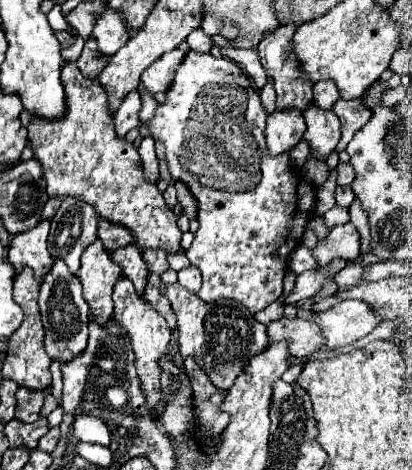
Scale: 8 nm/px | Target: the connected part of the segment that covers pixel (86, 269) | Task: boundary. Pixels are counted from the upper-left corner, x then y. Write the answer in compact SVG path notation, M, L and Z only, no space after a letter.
M100 240L84 250L78 278L82 282L84 300L90 304L90 318L100 326L106 326L106 322L112 318L112 290L120 274L120 266L112 262Z

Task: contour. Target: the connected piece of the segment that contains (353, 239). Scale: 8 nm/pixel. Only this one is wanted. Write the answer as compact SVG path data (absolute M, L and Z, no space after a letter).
M350 222L330 228L330 234L318 240L316 248L312 250L312 256L316 258L316 262L320 262L320 266L326 266L334 258L352 262L358 258L358 254L360 254L360 236Z

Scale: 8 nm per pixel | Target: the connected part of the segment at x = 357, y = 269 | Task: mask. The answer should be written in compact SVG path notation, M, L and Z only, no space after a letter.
M348 264L346 268L342 268L336 274L338 290L346 290L346 288L358 284L360 282L360 276L362 276L362 270L364 270L364 264Z

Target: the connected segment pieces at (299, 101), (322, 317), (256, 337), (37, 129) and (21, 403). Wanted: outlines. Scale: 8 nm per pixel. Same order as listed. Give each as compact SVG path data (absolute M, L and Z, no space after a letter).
M280 26L278 30L274 30L274 34L266 36L262 40L262 44L258 44L258 56L260 56L260 62L266 70L266 74L274 80L274 90L276 90L276 110L290 110L290 108L296 108L300 112L306 110L306 106L310 106L312 102L312 86L308 80L302 78L302 70L298 68L298 62L294 56L286 56L286 46L290 46L292 42L292 36L294 36L294 30L298 26Z
M344 300L326 312L300 310L298 316L316 322L326 340L326 348L332 350L368 336L378 326L374 310L360 300Z
M162 284L162 294L170 300L170 306L178 318L178 336L180 336L180 356L186 360L192 356L196 364L208 374L210 382L214 382L220 394L228 392L238 374L242 374L246 362L266 350L268 336L266 326L254 320L242 304L236 302L222 302L222 304L206 304L196 294L184 290L180 284Z
M76 62L62 68L62 84L68 104L64 118L48 122L34 118L28 112L20 114L22 126L28 128L28 144L44 170L46 194L50 198L82 198L86 204L94 206L100 218L132 230L134 244L140 250L160 248L166 254L178 252L182 232L176 226L176 216L170 208L166 208L158 188L144 180L136 146L116 136L104 88L98 80L84 78Z
M22 386L16 390L16 416L20 422L36 422L38 420L38 412L42 408L44 398L50 394L50 388L46 392L30 392L24 390Z

